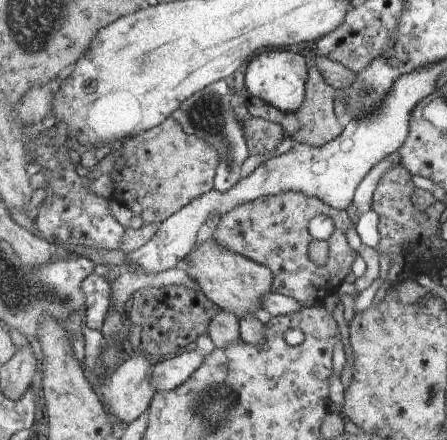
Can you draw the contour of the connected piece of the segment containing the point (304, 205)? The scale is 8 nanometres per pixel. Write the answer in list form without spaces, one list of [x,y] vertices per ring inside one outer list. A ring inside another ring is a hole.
[[[295,191],[242,204],[222,216],[213,227],[215,232],[212,238],[220,245],[267,266],[273,272],[271,292],[294,298],[303,307],[321,305],[329,294],[336,292],[341,282],[349,276],[358,255],[349,244],[348,232],[352,224],[347,210],[333,208],[320,198]],[[319,215],[331,217],[335,221],[335,234],[327,241],[329,257],[323,266],[317,266],[309,258],[309,246],[313,242],[309,223]]]

